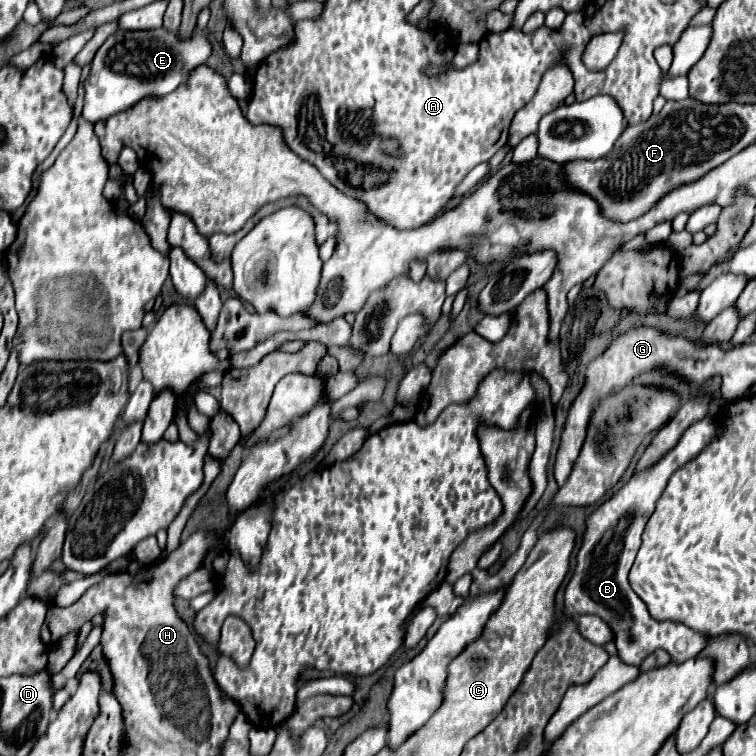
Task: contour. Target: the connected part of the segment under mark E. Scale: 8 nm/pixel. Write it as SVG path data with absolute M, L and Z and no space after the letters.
M166 28L156 30L116 30L98 48L90 74L84 80L84 108L82 116L90 122L110 118L134 106L144 96L164 96L176 90L190 70L204 64L210 56L210 42L194 34L192 40L178 42L176 32Z

